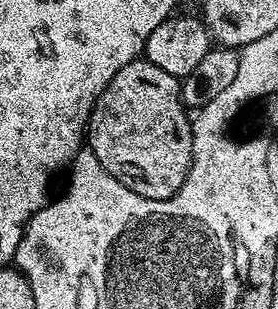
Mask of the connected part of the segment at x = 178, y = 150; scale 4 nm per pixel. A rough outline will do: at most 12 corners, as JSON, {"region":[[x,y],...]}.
{"region":[[136,60],[85,142],[149,200],[183,189],[193,122],[180,79]]}

